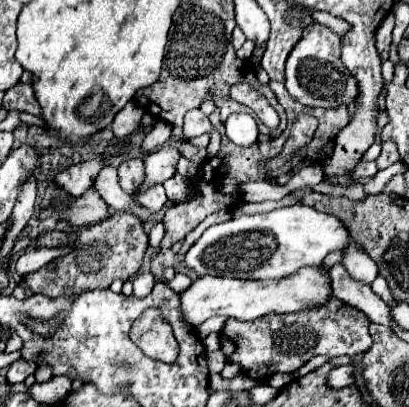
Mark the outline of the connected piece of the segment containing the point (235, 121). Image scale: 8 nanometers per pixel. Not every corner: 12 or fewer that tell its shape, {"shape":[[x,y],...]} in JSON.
{"shape":[[233,113],[225,121],[227,137],[239,147],[259,136],[255,119]]}

